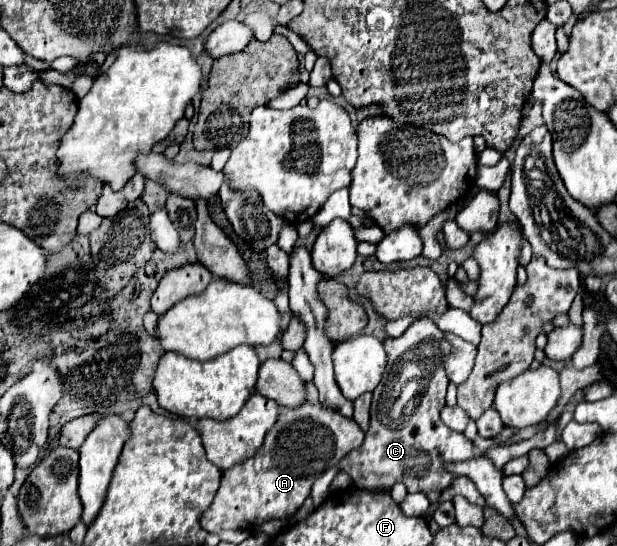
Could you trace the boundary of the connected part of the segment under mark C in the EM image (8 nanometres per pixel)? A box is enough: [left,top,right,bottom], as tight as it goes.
[338,318,474,492]

